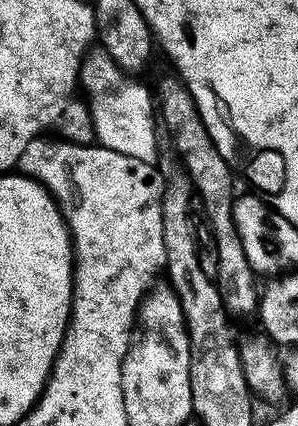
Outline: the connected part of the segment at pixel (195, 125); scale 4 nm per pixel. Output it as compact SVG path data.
M169 74L157 88L154 88L154 92L158 97L159 111L160 108L164 111L164 120L168 123L169 130L176 135L176 148L184 158L182 164L192 180L195 195L199 199L200 196L204 199L204 208L208 211L207 223L212 229L216 246L214 283L220 289L220 297L224 300L225 309L233 317L244 316L247 312L255 313L258 308L258 284L256 288L258 276L252 271L246 250L242 248L242 238L238 238L238 230L234 226L233 169L222 158L222 154L218 154L191 94L175 75Z

